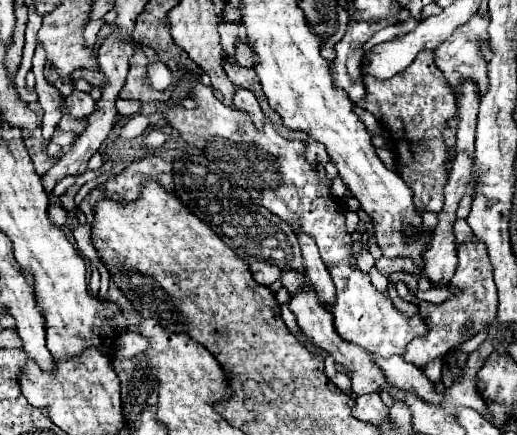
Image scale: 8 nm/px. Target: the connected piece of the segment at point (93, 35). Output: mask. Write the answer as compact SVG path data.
M96 19L96 21L90 21L86 27L84 27L84 39L86 39L86 47L94 47L96 41L98 41L98 31L100 27L104 25L104 19Z

